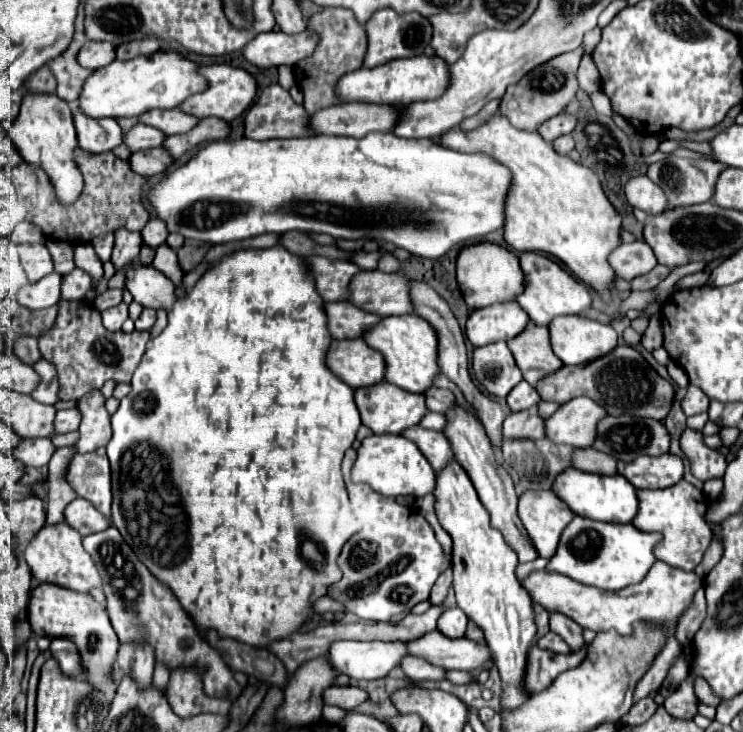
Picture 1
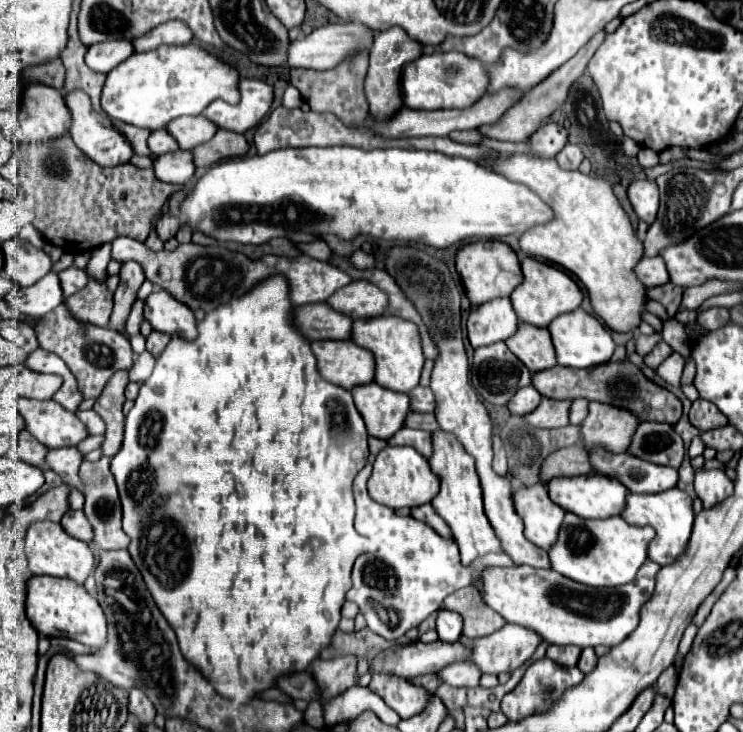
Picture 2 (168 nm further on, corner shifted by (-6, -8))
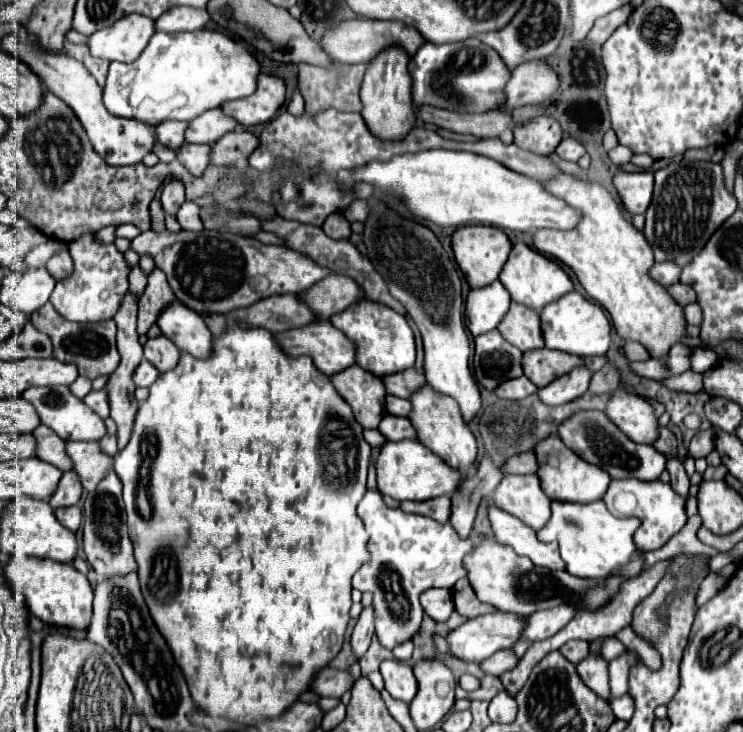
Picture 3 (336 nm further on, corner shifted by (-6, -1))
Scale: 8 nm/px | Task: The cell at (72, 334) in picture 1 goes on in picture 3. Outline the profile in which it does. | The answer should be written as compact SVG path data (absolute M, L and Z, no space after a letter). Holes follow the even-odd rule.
M47 302L43 308L39 308L37 312L33 312L29 316L29 320L33 322L33 326L41 332L45 332L51 342L53 342L53 358L57 358L59 362L69 362L75 364L79 368L81 376L87 376L91 380L95 380L97 376L103 374L111 374L117 364L119 364L119 352L115 346L115 322L107 320L107 322L99 322L99 324L79 324L79 322L69 322L65 318L61 318L57 314L57 310Z

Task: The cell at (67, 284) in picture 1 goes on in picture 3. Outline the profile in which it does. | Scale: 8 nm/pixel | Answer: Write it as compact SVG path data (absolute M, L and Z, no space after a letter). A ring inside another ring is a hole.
M61 248L57 254L53 254L49 258L49 262L45 264L45 268L49 270L49 274L55 278L55 280L63 280L71 274L71 268L73 268L73 260L69 256L69 250L67 248Z

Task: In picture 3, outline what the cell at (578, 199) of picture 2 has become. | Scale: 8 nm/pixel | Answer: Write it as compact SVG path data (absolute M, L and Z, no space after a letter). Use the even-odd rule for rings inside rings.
M559 174L555 180L545 182L545 188L573 208L579 208L583 212L583 220L577 228L565 232L537 230L533 236L535 248L541 254L557 258L575 272L585 292L609 312L617 336L643 344L651 358L665 362L667 350L685 336L687 320L683 308L671 298L671 294L667 294L667 290L649 276L655 260L643 232L623 218L619 204L597 182Z

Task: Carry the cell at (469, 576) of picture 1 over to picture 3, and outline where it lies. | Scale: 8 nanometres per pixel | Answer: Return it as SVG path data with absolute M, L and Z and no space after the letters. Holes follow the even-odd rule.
M423 384L423 390L417 390L409 398L409 402L411 402L409 420L417 430L417 440L421 444L425 444L427 448L431 448L449 466L457 468L465 480L473 466L473 460L477 456L477 444L475 444L475 436L471 434L463 416L459 414L459 406L455 406L455 400L447 398L447 394L435 394L435 390L431 390L431 386Z

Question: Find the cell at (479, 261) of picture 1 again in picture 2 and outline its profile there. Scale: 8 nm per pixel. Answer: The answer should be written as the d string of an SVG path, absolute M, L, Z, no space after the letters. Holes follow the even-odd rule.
M477 241L477 243L463 245L457 251L457 273L463 279L467 297L473 307L499 297L509 297L513 289L523 283L521 265L515 251L501 241Z

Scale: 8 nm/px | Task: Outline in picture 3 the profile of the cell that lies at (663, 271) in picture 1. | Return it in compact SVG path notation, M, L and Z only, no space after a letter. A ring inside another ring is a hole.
M673 284L673 286L669 286L667 290L669 290L669 294L677 300L677 304L681 304L681 306L693 304L693 302L697 300L695 290L693 290L691 286L687 286L687 284Z

